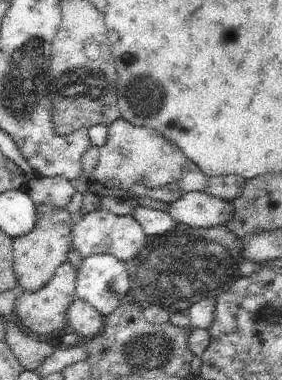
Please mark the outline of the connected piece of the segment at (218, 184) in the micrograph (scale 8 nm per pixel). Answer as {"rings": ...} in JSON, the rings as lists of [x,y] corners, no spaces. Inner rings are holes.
{"rings":[[[119,118],[108,127],[108,141],[99,147],[98,162],[93,177],[89,180],[88,192],[100,196],[100,198],[105,194],[114,198],[124,196],[126,199],[147,196],[166,204],[177,201],[189,192],[203,192],[230,203],[242,194],[245,181],[246,179],[239,174],[207,177],[201,173],[198,165],[187,159],[176,145],[158,134],[158,131],[147,126],[131,125],[123,118]]]}

